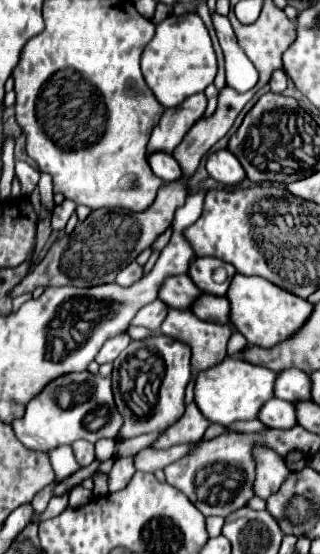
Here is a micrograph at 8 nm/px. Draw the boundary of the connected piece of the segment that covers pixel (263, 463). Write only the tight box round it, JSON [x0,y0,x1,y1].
[254,448,290,500]

